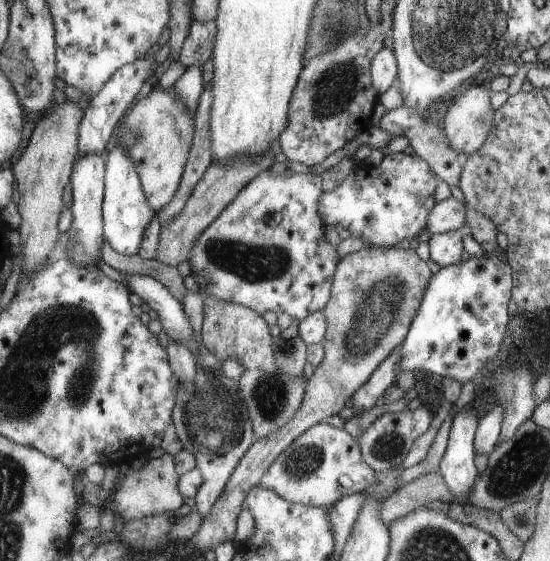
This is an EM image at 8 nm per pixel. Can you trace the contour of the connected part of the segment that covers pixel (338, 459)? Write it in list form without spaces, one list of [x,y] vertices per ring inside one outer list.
[[[316,422],[282,450],[267,467],[258,486],[276,492],[288,503],[328,507],[351,493],[362,492],[374,479],[374,471],[363,459],[359,442],[344,428]]]

